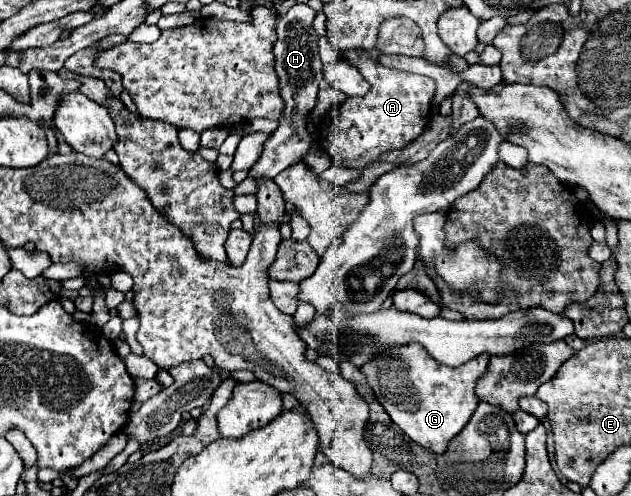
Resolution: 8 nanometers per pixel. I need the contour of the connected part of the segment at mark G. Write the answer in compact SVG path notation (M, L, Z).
M417 343L389 347L385 353L377 355L383 357L375 357L361 365L361 373L367 377L375 399L411 441L437 455L445 453L447 443L467 425L479 405L475 383L485 375L489 357L481 355L461 367L447 367L429 357L425 347Z

